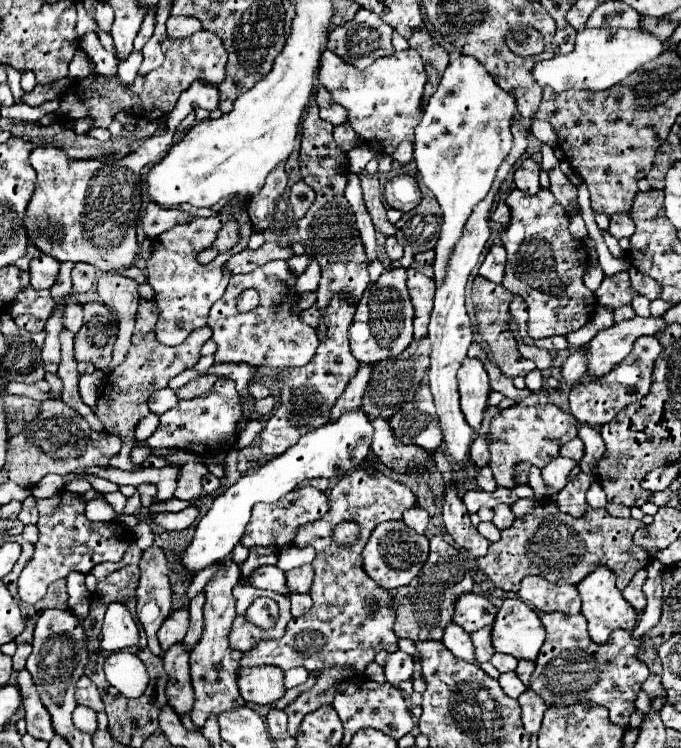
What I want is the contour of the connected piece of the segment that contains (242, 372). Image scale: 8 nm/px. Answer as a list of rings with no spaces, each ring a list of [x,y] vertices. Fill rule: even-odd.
[[[245,363],[213,364],[213,366],[209,368],[209,374],[219,374],[219,376],[225,376],[225,378],[231,378],[231,380],[237,384],[237,390],[239,390],[241,394],[247,392],[247,386],[253,382],[255,372],[257,372],[255,366]]]

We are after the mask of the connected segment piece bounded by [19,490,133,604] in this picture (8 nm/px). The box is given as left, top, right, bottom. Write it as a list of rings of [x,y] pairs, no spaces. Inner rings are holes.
[[[69,490],[57,492],[51,498],[35,498],[39,510],[39,540],[35,544],[33,558],[25,564],[19,576],[19,598],[27,604],[37,604],[47,586],[69,572],[87,574],[95,564],[119,562],[127,546],[133,542],[131,532],[121,522],[89,522],[85,516],[85,498]]]

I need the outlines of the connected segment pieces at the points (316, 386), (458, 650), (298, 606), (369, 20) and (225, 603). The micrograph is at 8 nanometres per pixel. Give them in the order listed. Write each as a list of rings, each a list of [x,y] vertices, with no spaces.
[[[335,296],[331,304],[325,310],[319,310],[317,306],[309,308],[303,312],[303,322],[311,324],[317,328],[319,320],[325,318],[327,322],[327,340],[317,348],[317,354],[313,360],[301,368],[289,368],[279,374],[279,386],[281,386],[281,396],[275,406],[275,412],[271,412],[271,418],[267,420],[265,430],[261,432],[261,450],[267,456],[279,456],[285,452],[291,444],[299,440],[299,436],[307,434],[311,428],[317,428],[319,424],[325,424],[329,420],[329,410],[331,404],[343,394],[343,388],[347,386],[347,380],[355,374],[355,368],[359,362],[349,350],[349,340],[347,340],[347,330],[351,326],[355,314],[355,306],[351,306],[347,300],[341,296]]]
[[[455,622],[449,624],[449,628],[445,628],[445,634],[443,634],[443,644],[459,658],[459,660],[465,660],[465,662],[471,662],[475,664],[475,648],[473,648],[473,642],[469,638],[469,634],[459,628]]]
[[[299,594],[299,596],[291,596],[291,612],[295,618],[303,616],[309,608],[313,606],[311,596],[309,594]]]
[[[361,8],[353,20],[333,28],[327,48],[345,62],[357,68],[367,68],[373,60],[395,52],[391,34],[391,26],[379,20],[375,12]]]
[[[227,556],[223,560],[223,568],[207,582],[205,586],[205,630],[203,636],[199,640],[199,644],[191,650],[191,682],[193,682],[193,690],[195,690],[195,706],[191,710],[191,720],[195,726],[203,728],[207,718],[211,714],[219,716],[221,712],[233,710],[233,708],[241,708],[247,702],[243,700],[243,696],[239,694],[239,660],[241,660],[241,652],[231,652],[229,644],[227,644],[227,632],[231,628],[231,622],[235,618],[235,600],[231,596],[231,588],[239,582],[239,566],[235,562],[231,562],[231,556]]]

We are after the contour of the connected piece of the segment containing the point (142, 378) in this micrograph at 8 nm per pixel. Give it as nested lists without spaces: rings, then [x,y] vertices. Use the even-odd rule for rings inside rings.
[[[141,300],[139,312],[137,312],[135,332],[133,332],[133,338],[131,338],[131,348],[129,348],[125,360],[115,370],[111,370],[107,374],[105,390],[99,396],[97,408],[95,408],[95,414],[103,422],[105,430],[109,434],[117,434],[123,442],[119,454],[115,454],[111,458],[111,466],[119,468],[119,470],[131,470],[131,472],[139,470],[139,466],[131,462],[131,450],[137,442],[135,440],[135,426],[139,424],[141,418],[145,418],[149,414],[149,404],[147,404],[149,396],[155,390],[165,388],[169,384],[169,380],[175,378],[185,368],[195,366],[201,358],[199,356],[201,346],[211,338],[211,330],[207,326],[203,326],[203,328],[197,328],[195,332],[191,332],[189,338],[181,346],[173,346],[173,348],[161,346],[155,340],[155,320],[157,320],[157,316],[159,316],[159,312],[155,308],[155,302]]]

